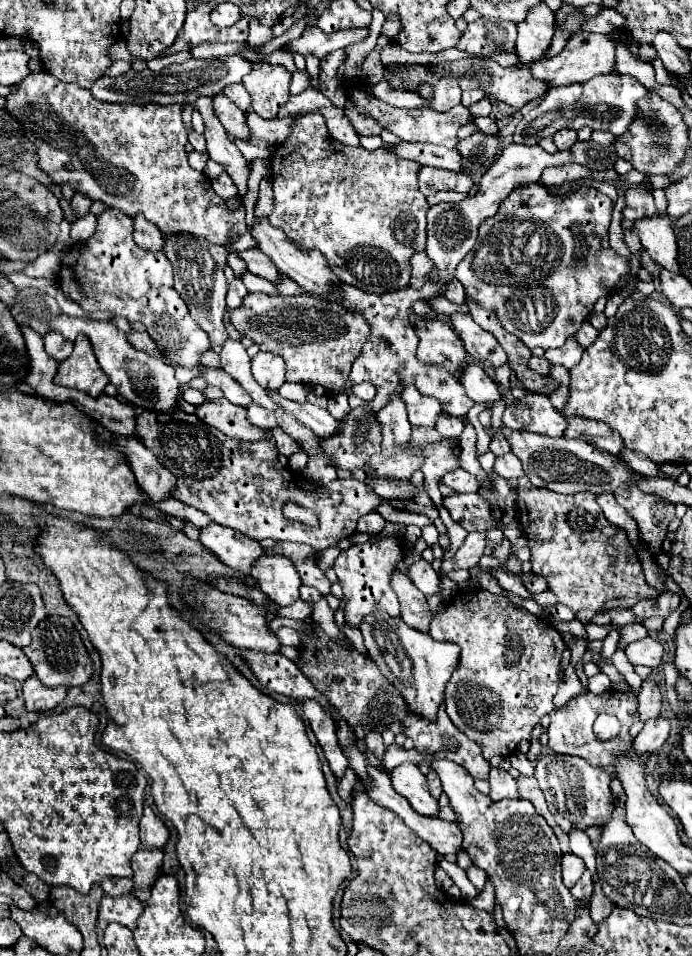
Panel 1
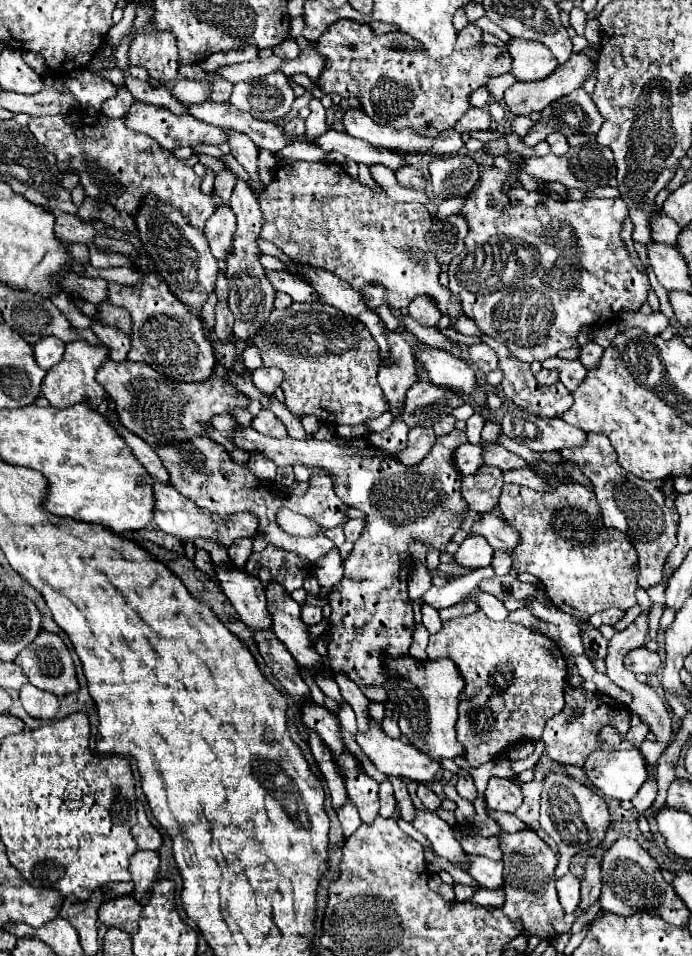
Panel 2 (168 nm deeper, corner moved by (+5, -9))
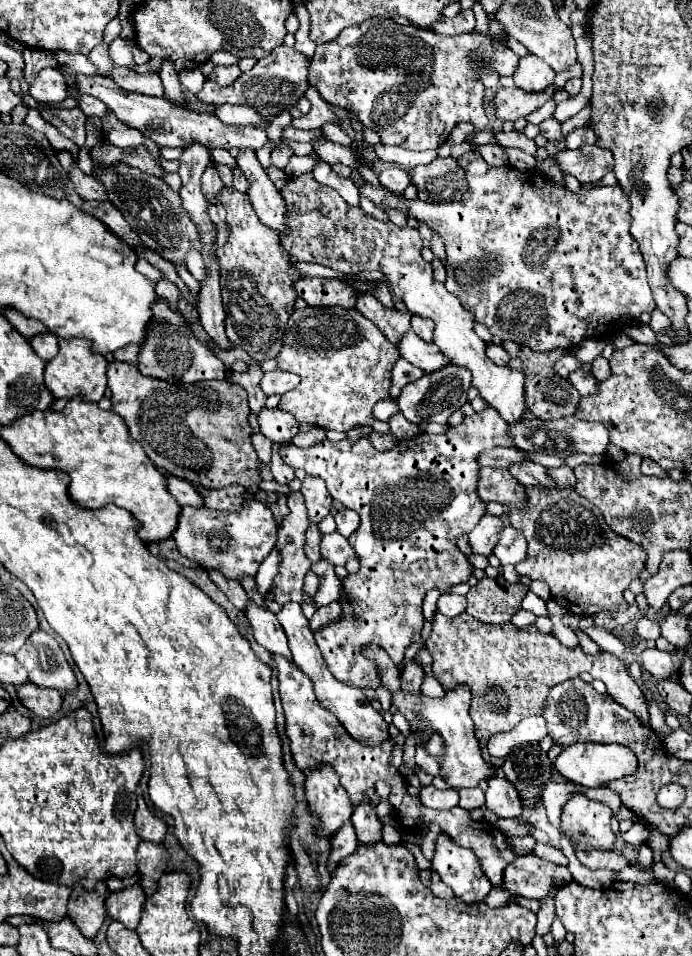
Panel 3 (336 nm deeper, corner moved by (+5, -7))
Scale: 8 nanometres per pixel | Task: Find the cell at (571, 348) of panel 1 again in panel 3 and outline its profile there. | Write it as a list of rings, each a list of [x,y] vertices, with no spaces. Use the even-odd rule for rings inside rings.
[[[582,368],[574,370],[574,372],[568,376],[568,382],[580,392],[580,396],[590,396],[590,394],[596,392],[596,378],[594,378],[590,372],[582,370]]]

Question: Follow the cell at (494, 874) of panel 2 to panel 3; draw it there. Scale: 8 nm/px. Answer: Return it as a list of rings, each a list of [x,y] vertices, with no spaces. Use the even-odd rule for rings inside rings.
[[[528,854],[516,858],[504,868],[504,878],[496,888],[510,894],[542,900],[552,884],[560,886],[568,880],[572,880],[572,874],[566,866],[558,866],[550,860]]]

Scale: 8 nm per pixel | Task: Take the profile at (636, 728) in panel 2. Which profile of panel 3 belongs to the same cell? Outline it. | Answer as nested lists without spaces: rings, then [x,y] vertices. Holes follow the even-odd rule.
[[[436,612],[426,650],[434,658],[432,672],[444,688],[458,684],[470,686],[470,718],[474,720],[478,740],[486,740],[498,732],[510,732],[526,716],[542,716],[550,690],[568,678],[576,678],[580,672],[590,672],[592,678],[602,680],[608,694],[634,712],[644,726],[648,726],[650,720],[640,686],[614,654],[598,652],[588,656],[580,648],[568,650],[552,634],[538,632],[534,624],[516,628],[512,624],[484,624],[466,612],[454,618]]]

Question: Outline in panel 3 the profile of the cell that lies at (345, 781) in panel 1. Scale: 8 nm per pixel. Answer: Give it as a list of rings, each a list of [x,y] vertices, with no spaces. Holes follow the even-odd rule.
[[[346,822],[340,832],[334,834],[332,838],[332,854],[330,854],[330,868],[334,868],[344,856],[352,854],[356,850],[358,838],[356,838],[356,830],[350,822]]]

